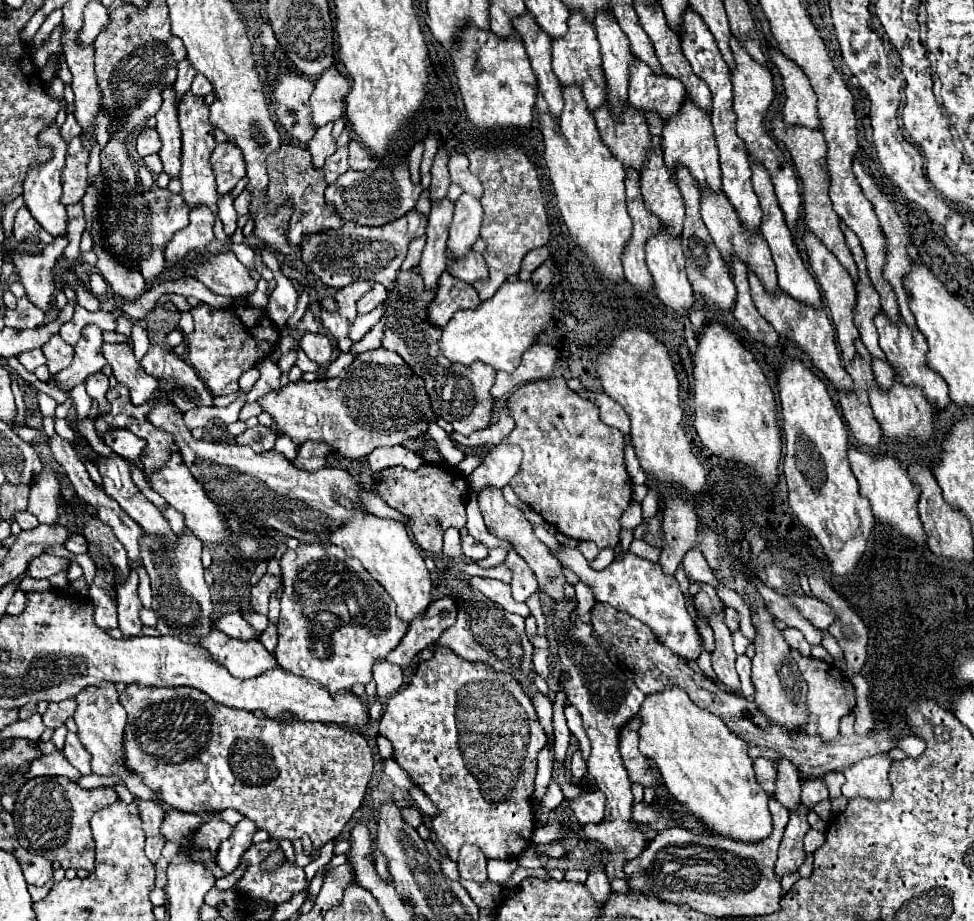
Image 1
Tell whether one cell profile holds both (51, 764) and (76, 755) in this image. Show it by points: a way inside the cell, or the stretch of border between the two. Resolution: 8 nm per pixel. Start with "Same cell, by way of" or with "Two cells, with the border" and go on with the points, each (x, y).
Two cells, with the border (62, 751), (65, 754), (66, 760), (69, 761), (69, 763), (74, 768), (77, 768), (78, 772), (82, 776)

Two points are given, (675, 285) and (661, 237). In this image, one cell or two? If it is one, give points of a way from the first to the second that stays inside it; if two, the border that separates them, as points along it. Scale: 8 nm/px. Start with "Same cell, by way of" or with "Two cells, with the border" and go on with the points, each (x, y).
Same cell, by way of (671, 280)

